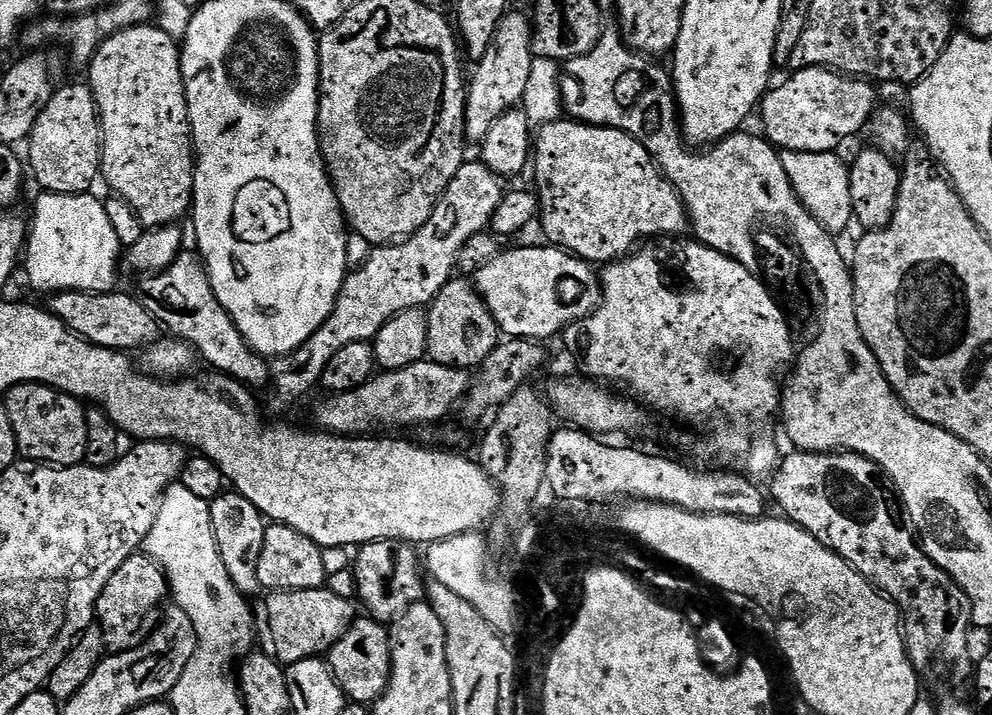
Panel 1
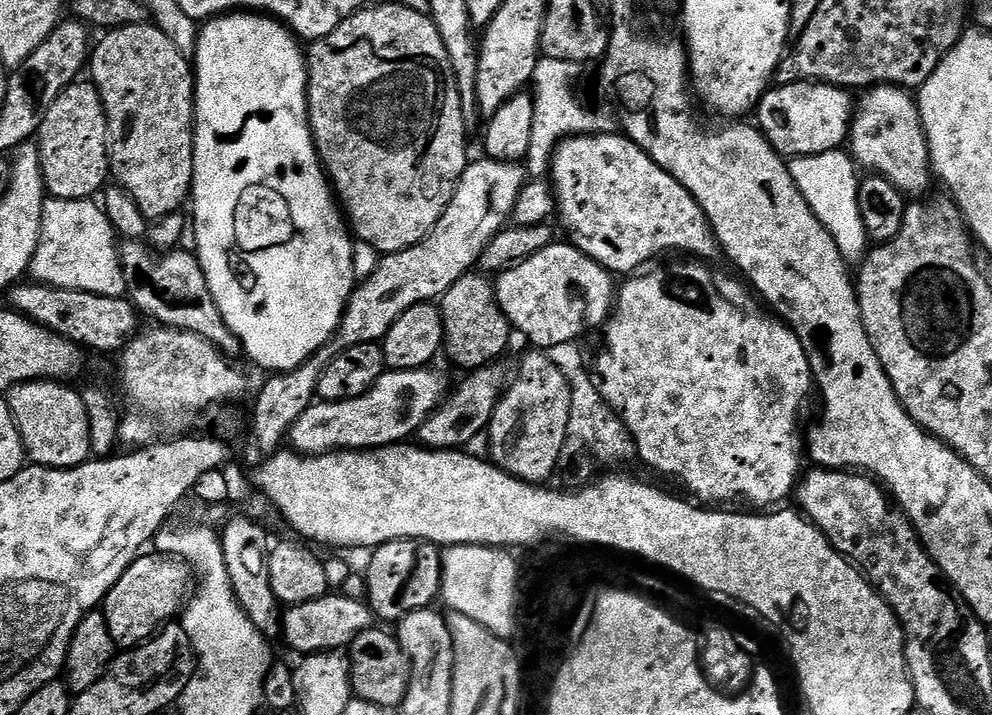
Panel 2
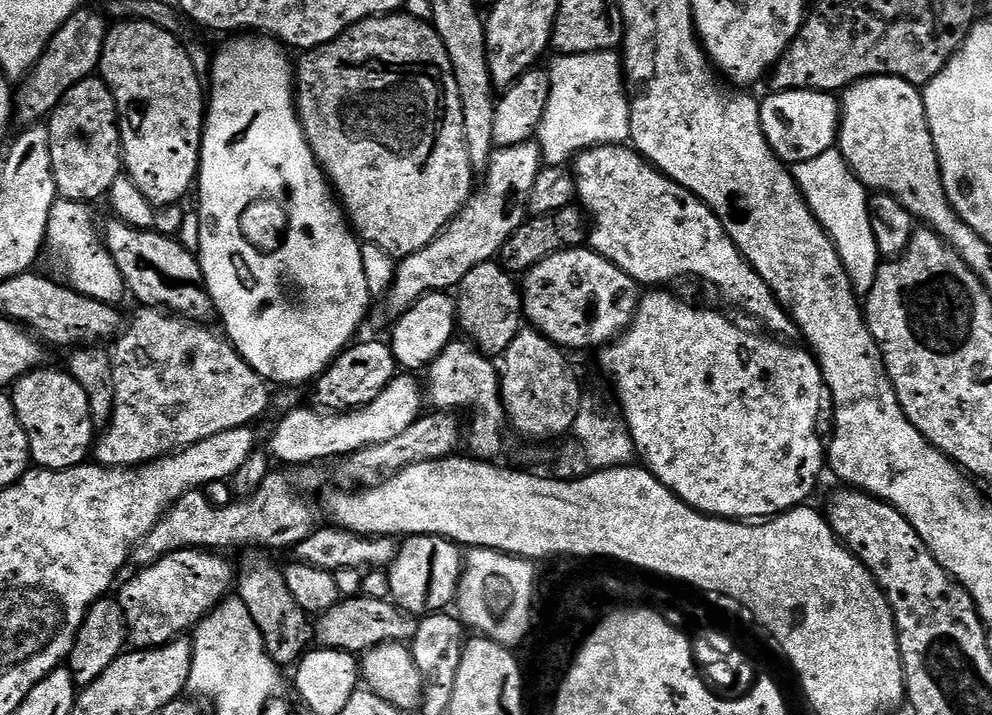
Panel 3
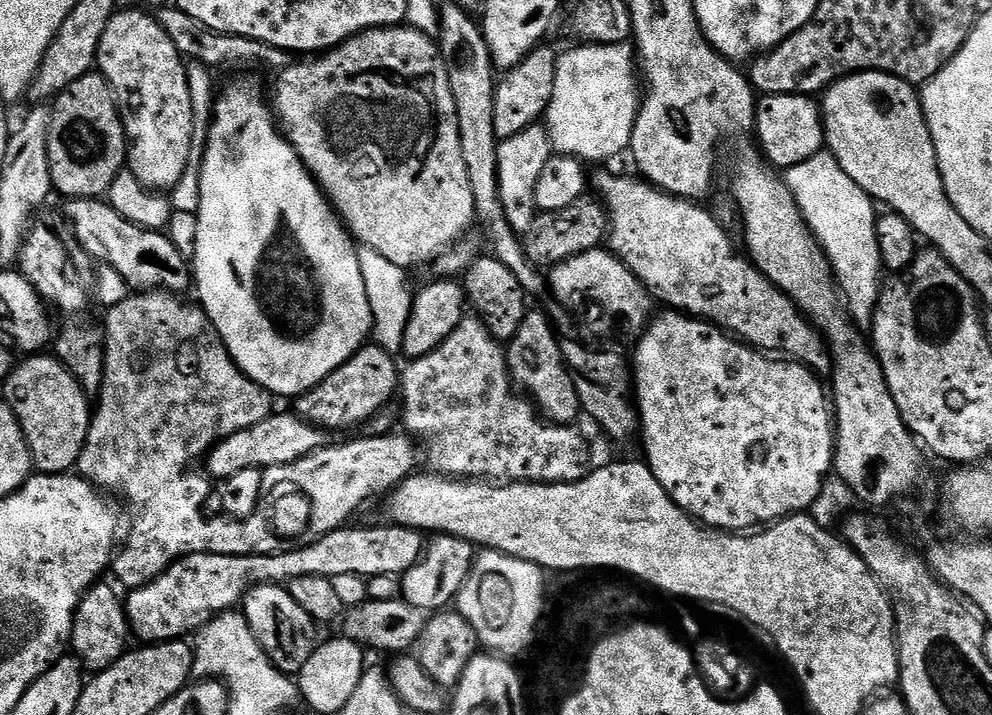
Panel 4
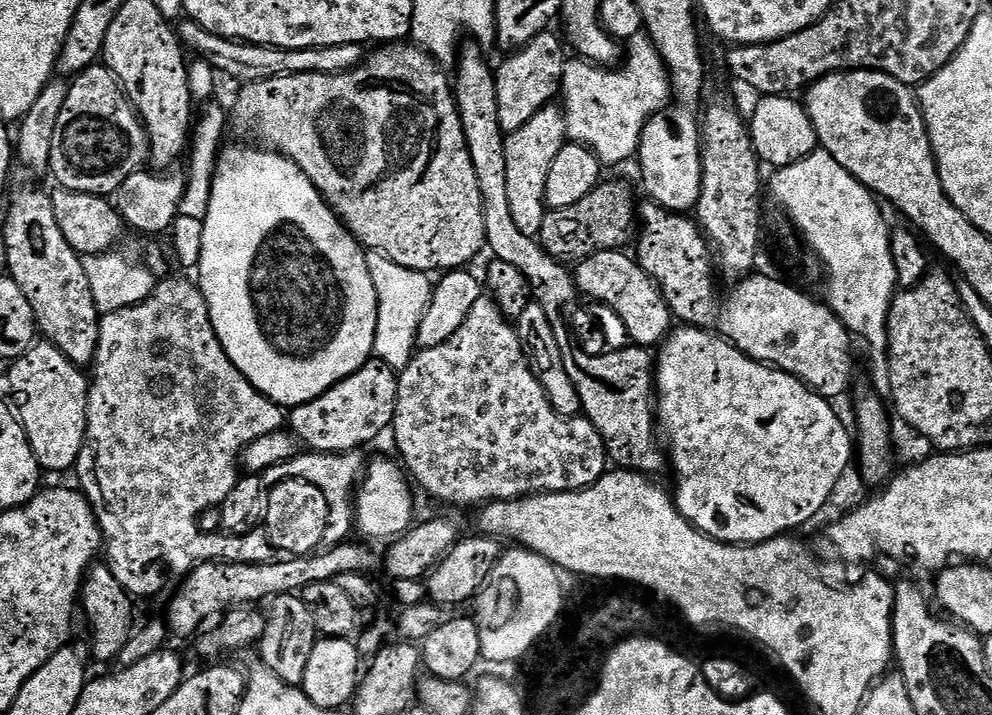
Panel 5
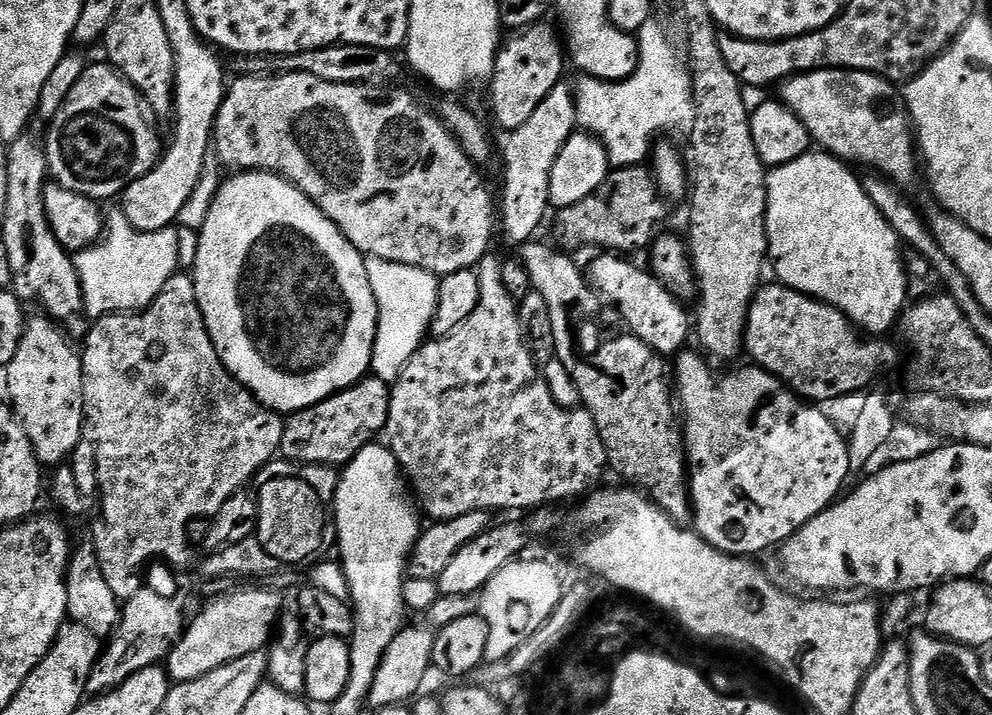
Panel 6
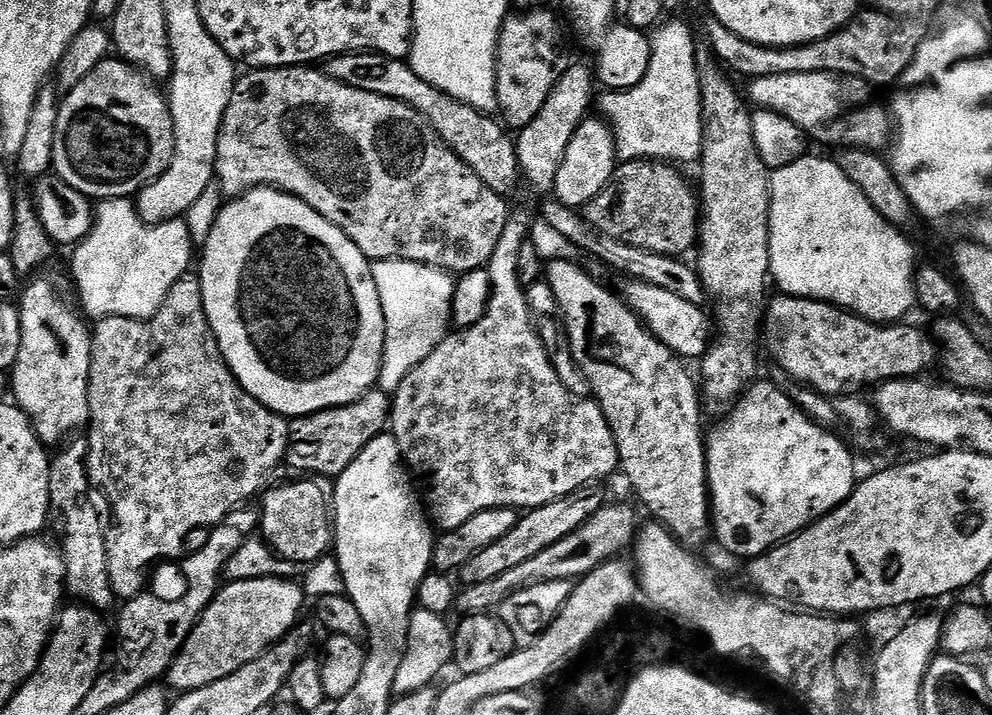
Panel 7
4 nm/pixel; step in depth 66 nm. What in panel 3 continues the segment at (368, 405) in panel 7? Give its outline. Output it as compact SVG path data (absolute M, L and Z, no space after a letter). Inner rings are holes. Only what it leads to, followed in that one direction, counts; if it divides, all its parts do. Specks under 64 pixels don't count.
M380 340L353 342L328 365L328 368L314 381L316 387L315 403L329 413L351 412L353 408L362 408L369 404L398 375L398 365L391 347Z

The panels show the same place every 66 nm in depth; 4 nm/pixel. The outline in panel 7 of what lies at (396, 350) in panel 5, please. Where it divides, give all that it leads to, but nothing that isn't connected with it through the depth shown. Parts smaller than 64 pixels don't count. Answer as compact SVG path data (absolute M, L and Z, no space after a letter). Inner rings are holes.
M378 260L372 264L372 277L378 286L382 314L386 322L384 357L380 363L378 388L394 394L398 386L449 335L456 280L445 269L431 268L409 260Z

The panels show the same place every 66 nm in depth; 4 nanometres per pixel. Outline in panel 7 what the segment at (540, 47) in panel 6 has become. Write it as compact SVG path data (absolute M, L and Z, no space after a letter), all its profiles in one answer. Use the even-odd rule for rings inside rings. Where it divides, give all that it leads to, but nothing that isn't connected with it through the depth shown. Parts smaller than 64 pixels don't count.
M517 11L509 15L500 28L500 40L496 43L496 106L499 119L512 130L521 130L538 117L538 112L546 105L555 84L570 64L569 58L564 57L564 32L555 14L544 11Z

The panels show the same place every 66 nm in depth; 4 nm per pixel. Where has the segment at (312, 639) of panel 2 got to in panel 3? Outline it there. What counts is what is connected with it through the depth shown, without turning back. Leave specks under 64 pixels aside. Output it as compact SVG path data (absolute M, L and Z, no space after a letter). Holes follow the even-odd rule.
M363 594L357 600L341 599L331 608L319 613L314 624L314 640L322 648L340 648L344 652L363 654L375 644L408 642L414 636L413 617L403 613L395 604L372 594Z

